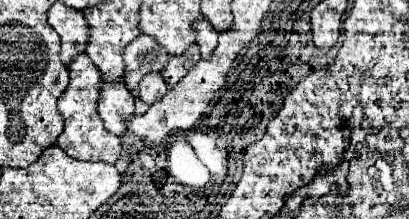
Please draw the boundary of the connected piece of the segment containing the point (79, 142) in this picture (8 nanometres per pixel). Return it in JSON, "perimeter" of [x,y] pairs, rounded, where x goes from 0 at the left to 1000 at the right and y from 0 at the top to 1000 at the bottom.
{"perimeter":[[[193,247],[174,292],[169,292],[174,365],[169,393],[159,402],[154,438],[139,457],[144,521],[154,530],[159,594],[139,639],[139,667],[154,676],[174,721],[198,731],[198,740],[267,740],[276,749],[291,703],[296,703],[296,648],[291,621],[271,612],[257,594],[252,548],[237,521],[232,466],[242,447],[242,374],[247,374],[247,329],[232,311],[222,265],[213,247]]]}

